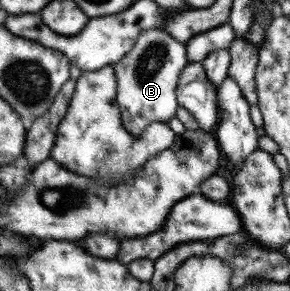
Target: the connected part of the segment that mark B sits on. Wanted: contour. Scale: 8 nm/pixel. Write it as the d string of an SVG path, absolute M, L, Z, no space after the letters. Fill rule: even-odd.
M160 29L144 30L137 36L132 48L113 66L115 74L115 101L121 116L121 125L137 137L151 122L166 123L178 108L175 97L180 72L187 64L185 43L174 40Z

